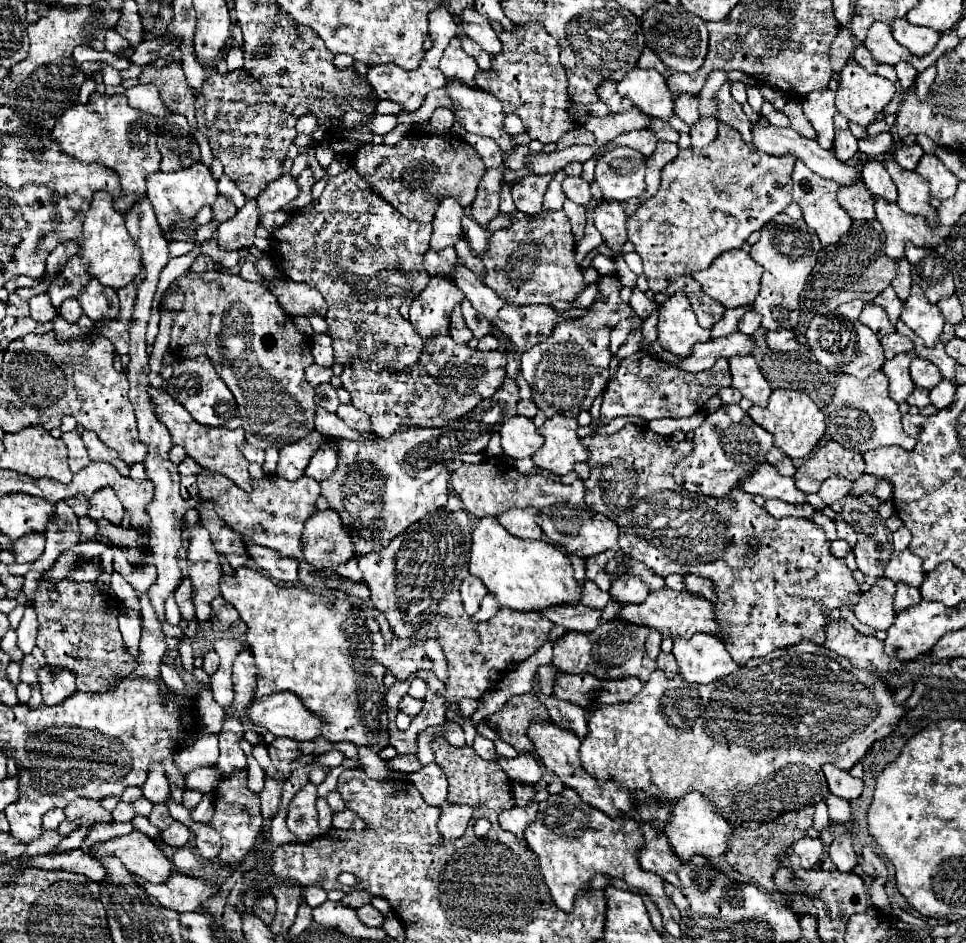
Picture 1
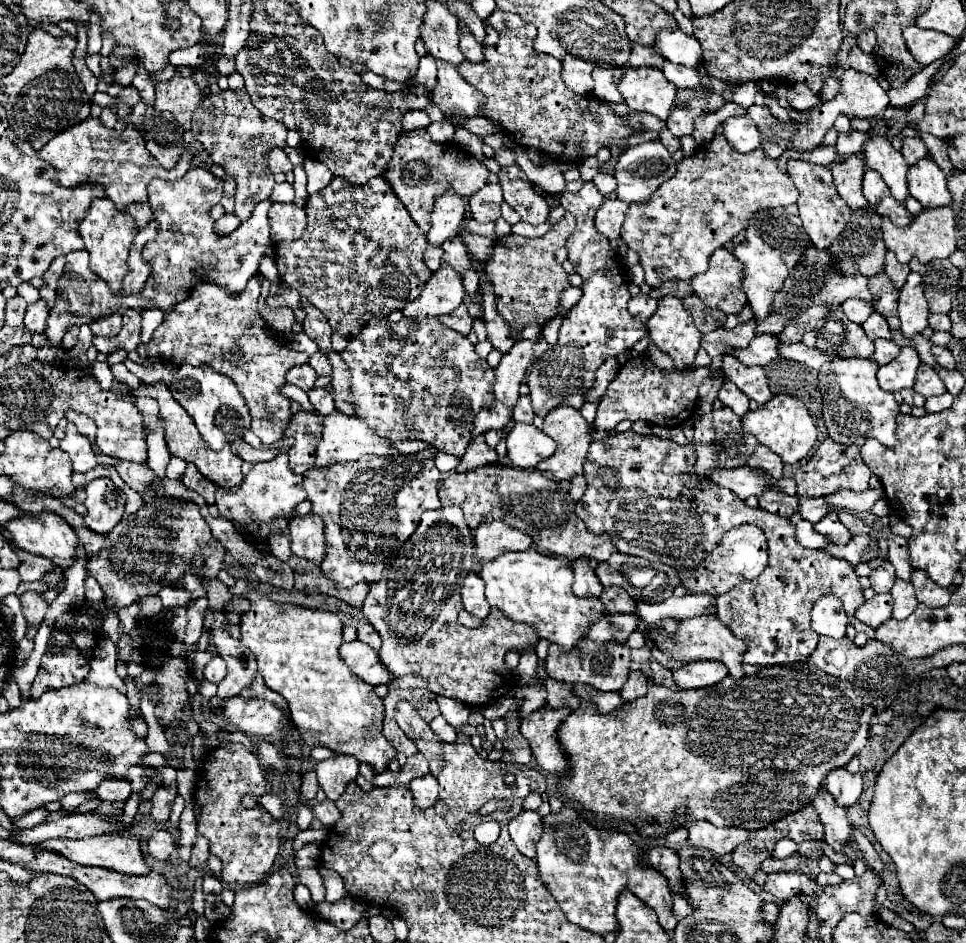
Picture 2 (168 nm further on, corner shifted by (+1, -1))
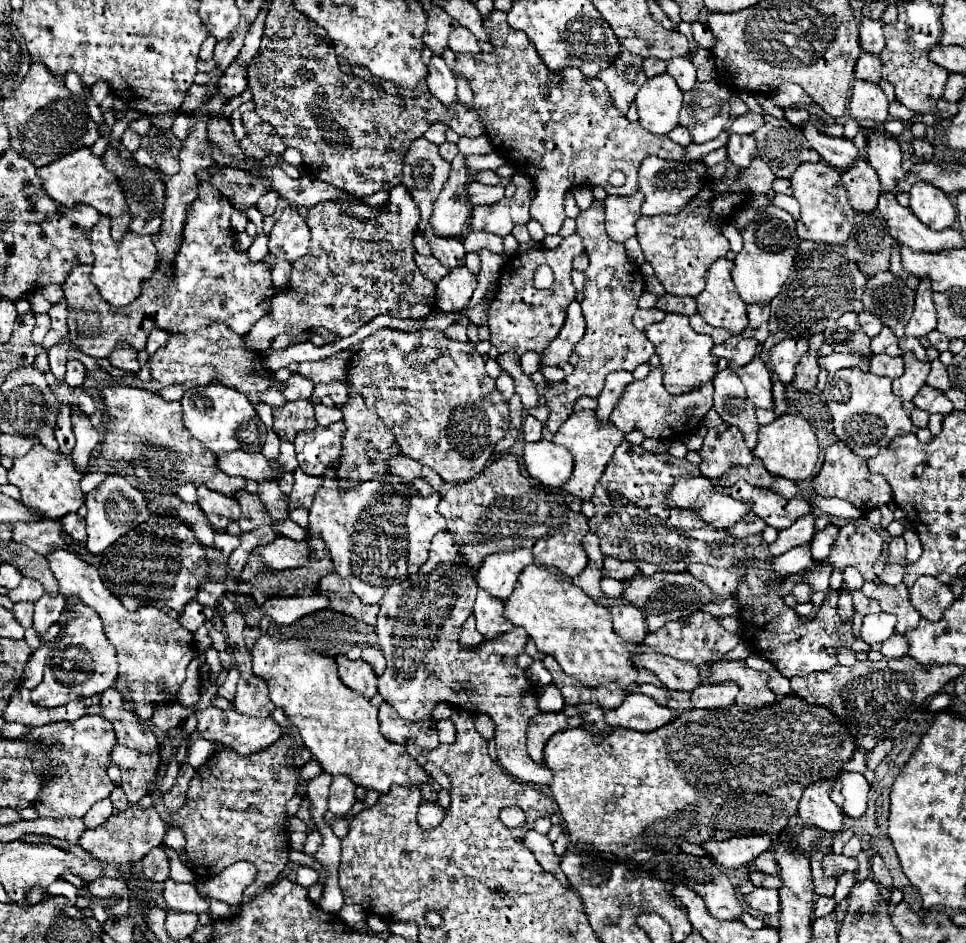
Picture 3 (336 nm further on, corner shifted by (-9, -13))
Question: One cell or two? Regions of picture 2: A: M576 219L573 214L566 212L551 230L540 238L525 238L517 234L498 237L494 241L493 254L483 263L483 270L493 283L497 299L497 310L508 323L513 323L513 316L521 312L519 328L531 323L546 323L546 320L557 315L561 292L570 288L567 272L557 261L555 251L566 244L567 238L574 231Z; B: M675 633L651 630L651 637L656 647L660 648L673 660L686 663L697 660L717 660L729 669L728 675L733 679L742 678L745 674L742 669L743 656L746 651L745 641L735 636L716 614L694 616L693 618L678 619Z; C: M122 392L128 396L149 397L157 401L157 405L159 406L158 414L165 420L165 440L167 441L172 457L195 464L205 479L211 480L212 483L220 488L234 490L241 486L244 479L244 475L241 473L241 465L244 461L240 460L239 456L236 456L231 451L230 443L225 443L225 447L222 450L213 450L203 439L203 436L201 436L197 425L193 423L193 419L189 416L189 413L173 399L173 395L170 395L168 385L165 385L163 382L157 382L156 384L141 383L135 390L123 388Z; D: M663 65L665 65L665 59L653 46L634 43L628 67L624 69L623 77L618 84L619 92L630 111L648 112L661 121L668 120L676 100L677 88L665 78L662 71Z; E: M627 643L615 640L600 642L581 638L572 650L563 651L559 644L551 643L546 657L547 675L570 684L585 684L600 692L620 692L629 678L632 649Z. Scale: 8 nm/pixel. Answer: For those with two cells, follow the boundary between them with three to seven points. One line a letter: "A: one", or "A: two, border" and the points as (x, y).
A: one
B: one
C: one
D: two, border (628, 67), (650, 65), (661, 69)
E: one

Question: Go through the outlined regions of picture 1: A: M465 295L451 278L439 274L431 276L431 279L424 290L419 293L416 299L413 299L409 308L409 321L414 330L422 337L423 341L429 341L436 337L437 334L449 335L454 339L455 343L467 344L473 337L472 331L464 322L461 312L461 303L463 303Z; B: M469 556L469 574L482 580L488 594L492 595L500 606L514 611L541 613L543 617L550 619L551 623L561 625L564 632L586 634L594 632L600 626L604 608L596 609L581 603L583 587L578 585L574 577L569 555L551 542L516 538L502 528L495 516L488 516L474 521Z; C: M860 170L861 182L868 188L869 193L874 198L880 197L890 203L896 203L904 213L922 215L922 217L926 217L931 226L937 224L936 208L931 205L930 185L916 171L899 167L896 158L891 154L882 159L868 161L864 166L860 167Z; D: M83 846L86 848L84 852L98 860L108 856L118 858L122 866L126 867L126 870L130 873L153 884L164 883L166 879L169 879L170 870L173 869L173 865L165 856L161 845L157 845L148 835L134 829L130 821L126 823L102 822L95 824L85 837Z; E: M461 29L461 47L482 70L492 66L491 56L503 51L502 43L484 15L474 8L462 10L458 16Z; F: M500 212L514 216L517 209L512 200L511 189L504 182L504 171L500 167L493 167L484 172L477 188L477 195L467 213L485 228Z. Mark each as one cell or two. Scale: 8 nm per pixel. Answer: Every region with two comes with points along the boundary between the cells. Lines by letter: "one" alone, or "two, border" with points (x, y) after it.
A: two, border (459, 305), (456, 305), (450, 311), (449, 333)
B: two, border (580, 603), (558, 604), (540, 612)
C: two, border (881, 159), (881, 165), (896, 188), (895, 202)
D: two, border (133, 828), (129, 833), (113, 836), (106, 840), (94, 841), (87, 847), (89, 852)
E: two, border (462, 35), (469, 36), (490, 56)
F: two, border (505, 183), (499, 192), (498, 208), (501, 211)

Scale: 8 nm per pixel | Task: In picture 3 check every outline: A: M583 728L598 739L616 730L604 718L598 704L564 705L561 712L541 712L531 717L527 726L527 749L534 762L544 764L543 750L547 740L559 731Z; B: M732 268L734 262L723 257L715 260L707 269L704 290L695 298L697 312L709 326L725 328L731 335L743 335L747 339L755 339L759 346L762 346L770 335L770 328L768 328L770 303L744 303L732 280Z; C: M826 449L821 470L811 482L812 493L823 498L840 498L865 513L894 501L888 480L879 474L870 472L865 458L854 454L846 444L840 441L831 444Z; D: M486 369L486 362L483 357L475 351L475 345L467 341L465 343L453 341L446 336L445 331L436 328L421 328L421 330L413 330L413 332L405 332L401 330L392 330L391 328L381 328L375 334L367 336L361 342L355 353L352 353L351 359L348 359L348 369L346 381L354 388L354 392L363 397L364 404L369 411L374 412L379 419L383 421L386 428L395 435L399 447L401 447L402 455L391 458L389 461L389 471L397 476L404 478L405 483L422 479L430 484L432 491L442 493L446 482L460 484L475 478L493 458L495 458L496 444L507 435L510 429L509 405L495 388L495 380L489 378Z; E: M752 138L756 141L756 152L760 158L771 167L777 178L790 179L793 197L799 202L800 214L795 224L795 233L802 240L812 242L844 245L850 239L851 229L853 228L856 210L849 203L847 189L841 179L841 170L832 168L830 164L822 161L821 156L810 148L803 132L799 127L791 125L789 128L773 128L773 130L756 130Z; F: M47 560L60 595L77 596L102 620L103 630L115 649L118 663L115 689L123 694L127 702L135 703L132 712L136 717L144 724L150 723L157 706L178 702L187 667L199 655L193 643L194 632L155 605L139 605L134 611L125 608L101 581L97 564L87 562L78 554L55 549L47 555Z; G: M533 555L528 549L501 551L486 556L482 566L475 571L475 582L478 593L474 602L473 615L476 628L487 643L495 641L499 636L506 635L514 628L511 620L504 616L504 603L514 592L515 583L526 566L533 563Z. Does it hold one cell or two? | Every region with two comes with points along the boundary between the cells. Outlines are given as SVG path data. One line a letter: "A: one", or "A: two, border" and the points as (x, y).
A: two, border (562, 711), (569, 716), (577, 714), (582, 720), (582, 727)
B: two, border (746, 304), (747, 326), (742, 334)
C: one
D: two, border (402, 455), (404, 454), (424, 466), (428, 466), (445, 482)
E: two, border (821, 161), (805, 161), (789, 176), (790, 178)
F: one
G: two, border (478, 589), (486, 591), (493, 598), (497, 598), (503, 603)

